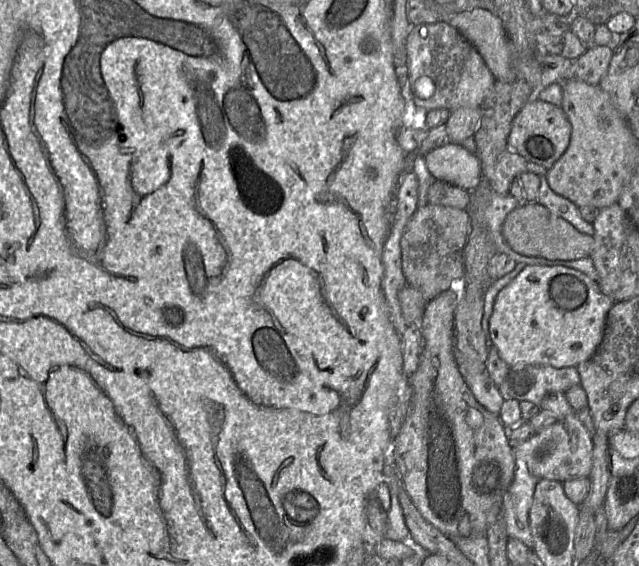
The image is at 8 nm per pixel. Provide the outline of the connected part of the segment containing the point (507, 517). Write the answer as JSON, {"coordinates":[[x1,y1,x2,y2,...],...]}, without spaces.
{"coordinates":[[516,458,514,480,503,500,502,519,508,538,518,539,530,549,533,549,533,538,529,511,538,480,531,474,526,462]]}

